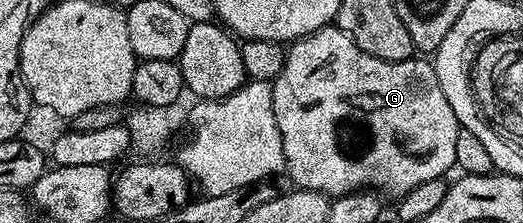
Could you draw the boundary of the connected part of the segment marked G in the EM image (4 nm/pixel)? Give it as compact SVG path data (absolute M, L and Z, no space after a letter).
M334 23L310 33L307 37L298 38L287 48L284 67L278 78L272 82L274 87L272 111L276 115L276 127L280 127L280 135L282 136L282 150L286 160L285 172L290 173L291 179L294 180L293 184L297 188L314 189L317 193L324 193L331 199L342 197L345 193L359 191L391 193L391 198L397 199L408 191L412 191L412 187L420 187L420 183L428 183L428 179L445 178L446 172L455 168L456 135L460 128L456 119L456 111L452 111L452 107L448 104L448 98L444 96L444 91L440 88L440 79L436 79L433 64L429 60L418 60L385 61L384 59L376 59L376 55L368 55L364 51L360 51L360 47L356 47L356 43L352 43L349 35Z

